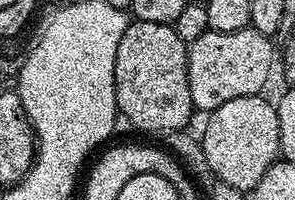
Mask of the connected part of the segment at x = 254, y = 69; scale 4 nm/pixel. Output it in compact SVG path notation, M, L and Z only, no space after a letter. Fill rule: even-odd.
M255 28L231 32L205 32L188 45L188 86L192 90L192 102L199 113L214 112L232 98L257 96L270 80L270 71L276 68L275 41L260 34Z

